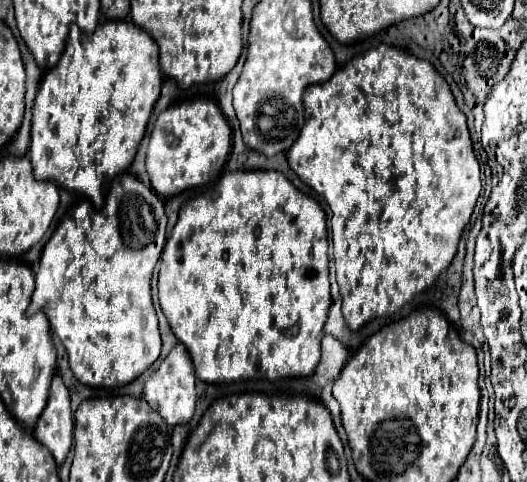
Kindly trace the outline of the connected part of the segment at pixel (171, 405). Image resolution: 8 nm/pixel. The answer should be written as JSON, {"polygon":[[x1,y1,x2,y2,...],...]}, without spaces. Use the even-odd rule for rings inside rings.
{"polygon":[[177,343,171,353,165,357,165,361,159,365,159,369,147,379,145,383,145,391,143,397,153,405,153,409,157,409,157,413,161,413,161,417,165,417,167,425,185,425,195,411,195,373,193,373,193,361,185,349,185,345]]}

